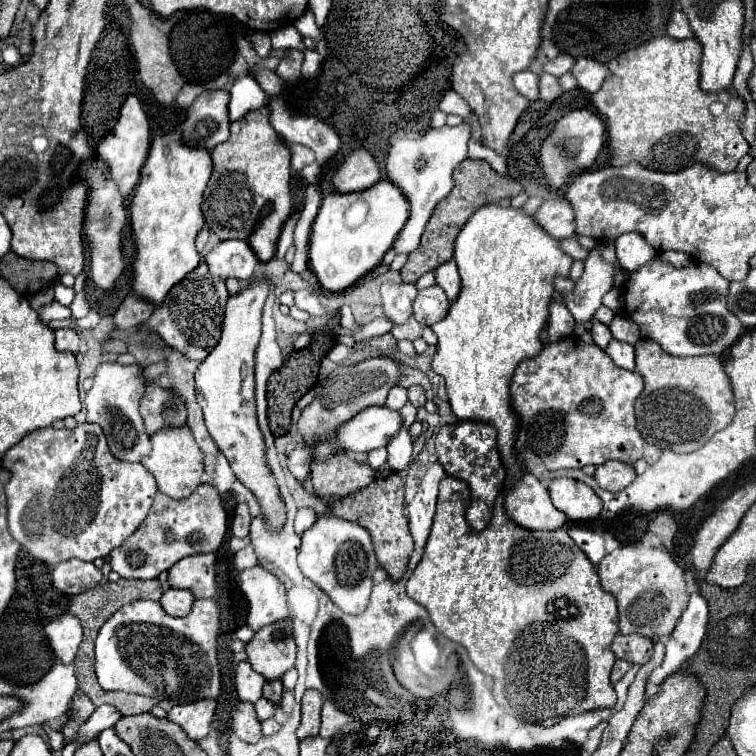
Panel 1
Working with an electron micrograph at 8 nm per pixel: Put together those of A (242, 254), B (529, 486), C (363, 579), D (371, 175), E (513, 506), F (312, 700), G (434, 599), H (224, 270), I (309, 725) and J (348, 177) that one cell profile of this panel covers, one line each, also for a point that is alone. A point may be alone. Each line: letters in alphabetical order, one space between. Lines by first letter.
A H
B E
C
D J
F I
G

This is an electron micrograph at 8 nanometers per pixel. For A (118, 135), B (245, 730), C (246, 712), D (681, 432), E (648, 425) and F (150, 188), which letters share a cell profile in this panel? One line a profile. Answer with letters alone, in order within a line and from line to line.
A
B C
D E
F

